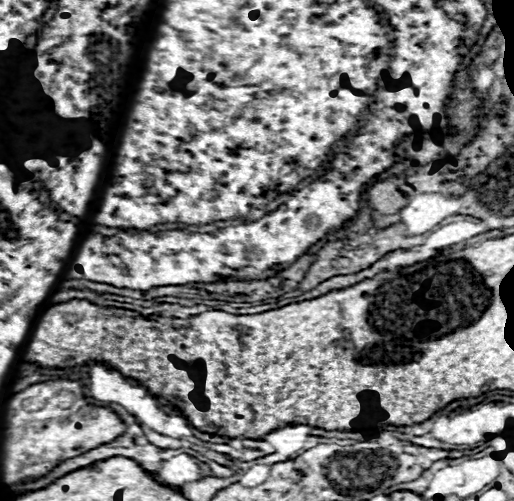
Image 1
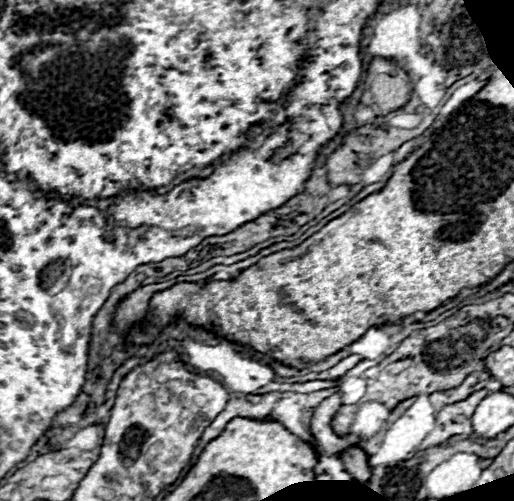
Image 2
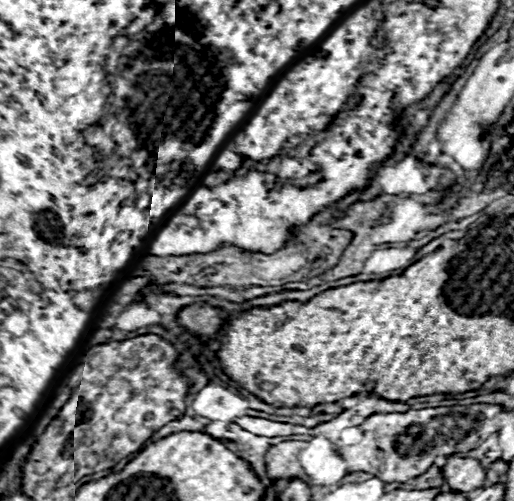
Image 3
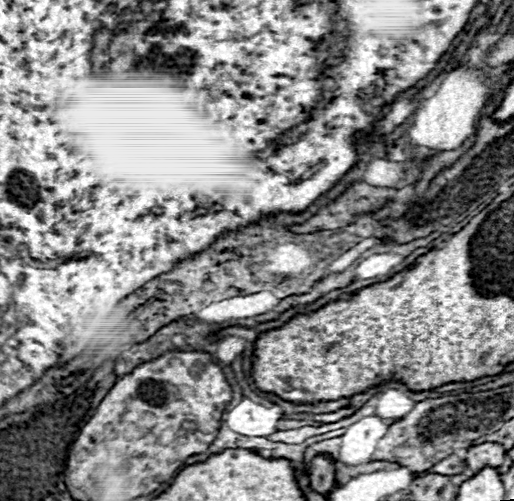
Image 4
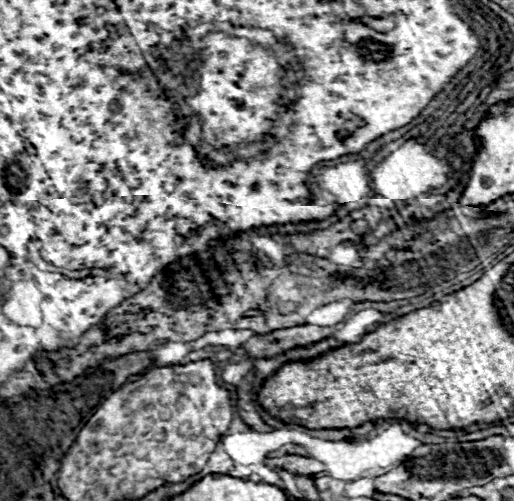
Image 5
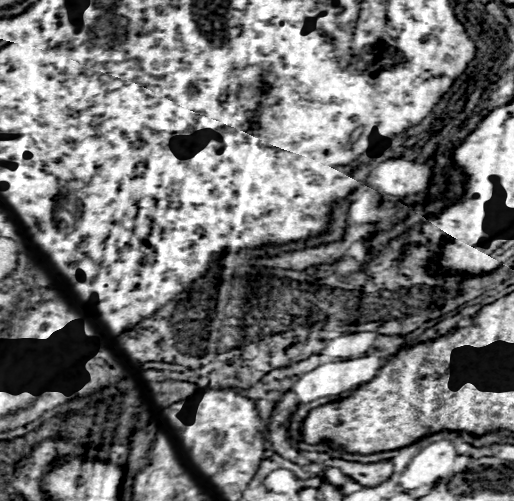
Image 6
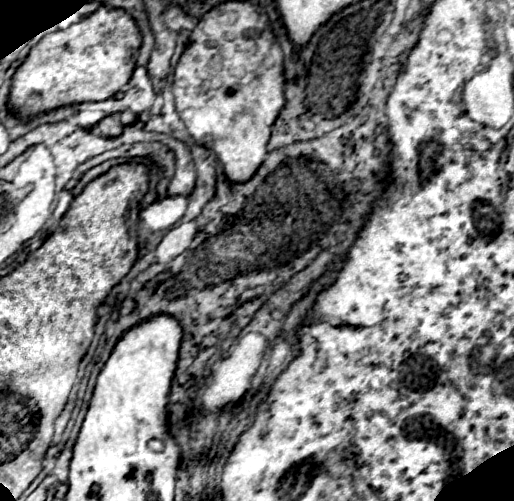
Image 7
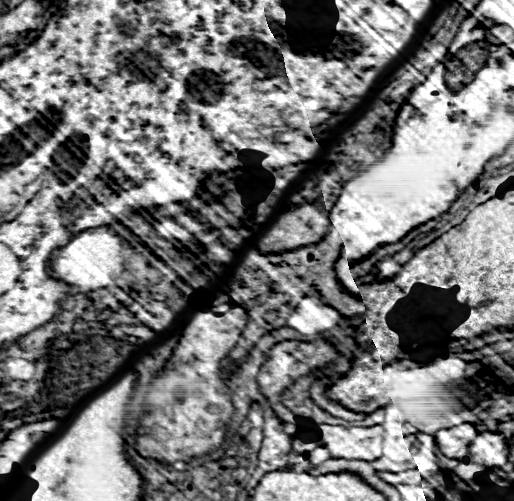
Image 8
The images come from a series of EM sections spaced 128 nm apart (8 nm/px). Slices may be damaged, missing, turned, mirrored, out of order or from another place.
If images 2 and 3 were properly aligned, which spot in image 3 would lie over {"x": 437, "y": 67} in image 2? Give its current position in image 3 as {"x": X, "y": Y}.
{"x": 494, "y": 174}

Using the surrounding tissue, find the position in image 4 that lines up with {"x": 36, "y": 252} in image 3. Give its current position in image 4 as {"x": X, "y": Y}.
{"x": 11, "y": 226}

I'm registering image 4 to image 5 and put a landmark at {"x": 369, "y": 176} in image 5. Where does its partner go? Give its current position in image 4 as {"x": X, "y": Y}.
{"x": 380, "y": 133}

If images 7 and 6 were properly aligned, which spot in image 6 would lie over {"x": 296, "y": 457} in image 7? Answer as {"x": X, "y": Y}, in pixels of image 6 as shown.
{"x": 343, "y": 86}

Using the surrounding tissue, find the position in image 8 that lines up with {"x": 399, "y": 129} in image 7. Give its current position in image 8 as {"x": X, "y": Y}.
{"x": 81, "y": 298}

